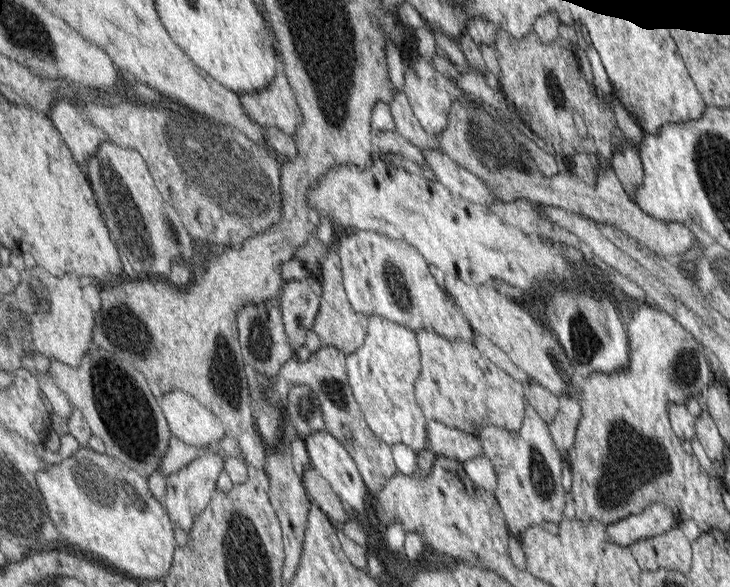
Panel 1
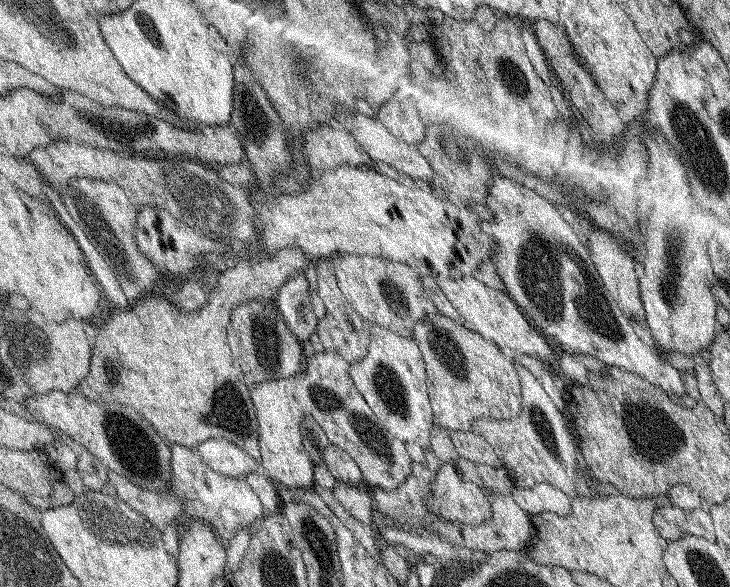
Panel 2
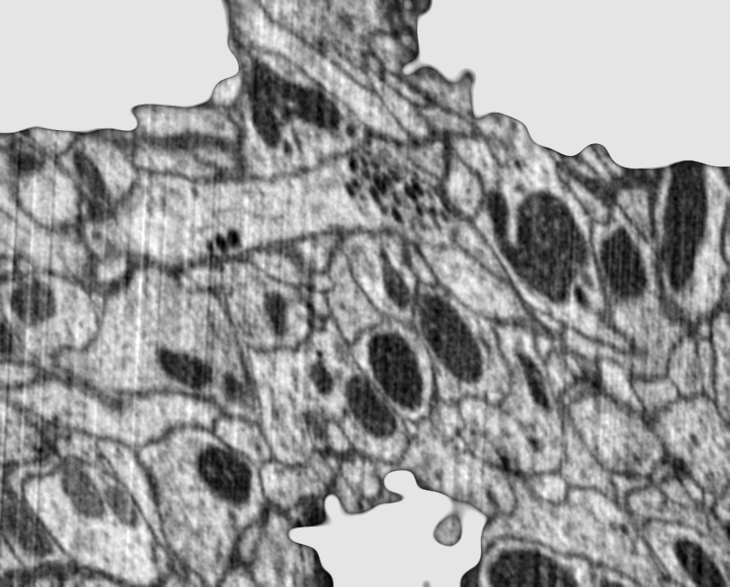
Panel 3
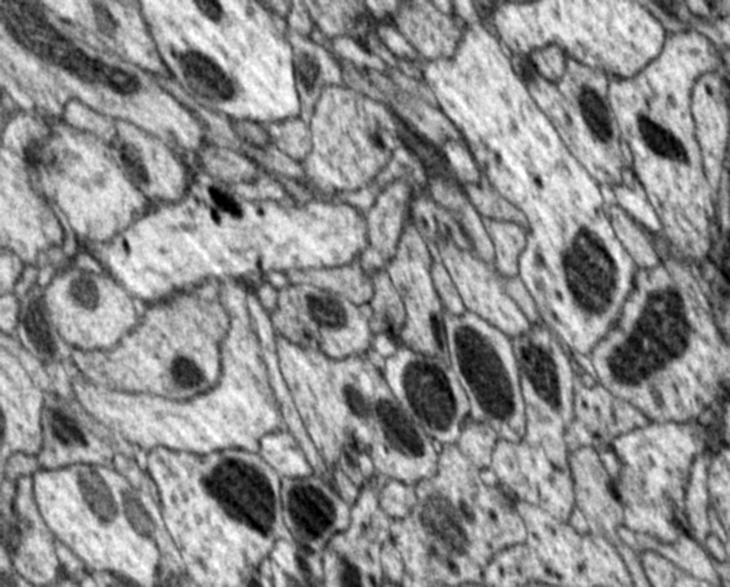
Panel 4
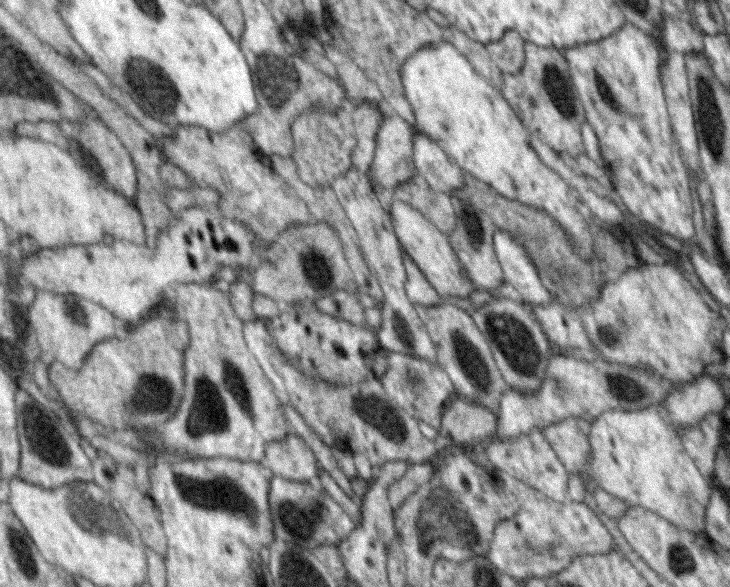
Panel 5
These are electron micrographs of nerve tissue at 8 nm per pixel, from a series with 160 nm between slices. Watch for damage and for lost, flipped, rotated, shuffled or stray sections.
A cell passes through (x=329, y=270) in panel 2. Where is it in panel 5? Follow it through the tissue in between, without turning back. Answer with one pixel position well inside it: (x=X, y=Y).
(x=325, y=206)

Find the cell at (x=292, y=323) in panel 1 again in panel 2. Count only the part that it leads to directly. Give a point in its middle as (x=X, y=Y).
(x=295, y=303)

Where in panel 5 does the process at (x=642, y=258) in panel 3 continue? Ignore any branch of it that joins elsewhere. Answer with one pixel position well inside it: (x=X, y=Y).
(x=651, y=318)

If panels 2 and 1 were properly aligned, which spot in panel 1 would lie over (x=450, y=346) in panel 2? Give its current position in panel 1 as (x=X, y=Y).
(x=459, y=358)

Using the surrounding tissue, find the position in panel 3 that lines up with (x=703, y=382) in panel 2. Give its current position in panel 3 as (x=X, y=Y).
(x=694, y=363)

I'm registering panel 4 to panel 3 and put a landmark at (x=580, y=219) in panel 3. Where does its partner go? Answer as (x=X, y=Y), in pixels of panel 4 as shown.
(x=615, y=253)

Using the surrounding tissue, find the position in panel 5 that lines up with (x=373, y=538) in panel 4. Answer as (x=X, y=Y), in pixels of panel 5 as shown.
(x=362, y=523)

